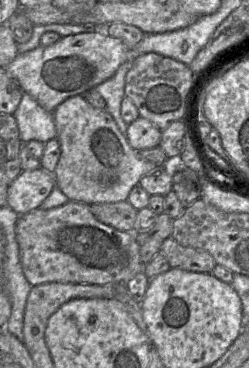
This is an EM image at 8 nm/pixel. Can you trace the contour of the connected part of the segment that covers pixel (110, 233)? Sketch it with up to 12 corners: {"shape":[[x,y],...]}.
{"shape":[[69,201],[19,215],[31,286],[127,284],[135,233]]}

